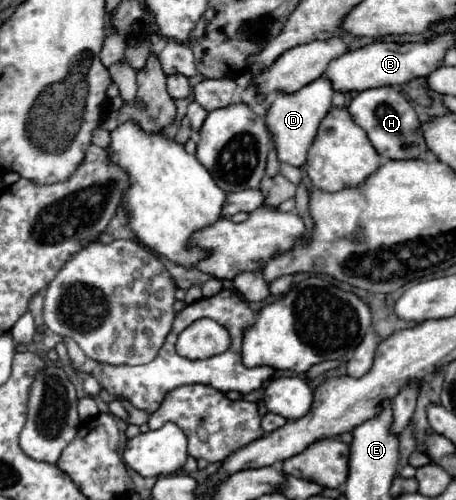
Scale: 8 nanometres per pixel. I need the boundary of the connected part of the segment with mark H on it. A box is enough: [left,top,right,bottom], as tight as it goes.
[347,87,427,159]

